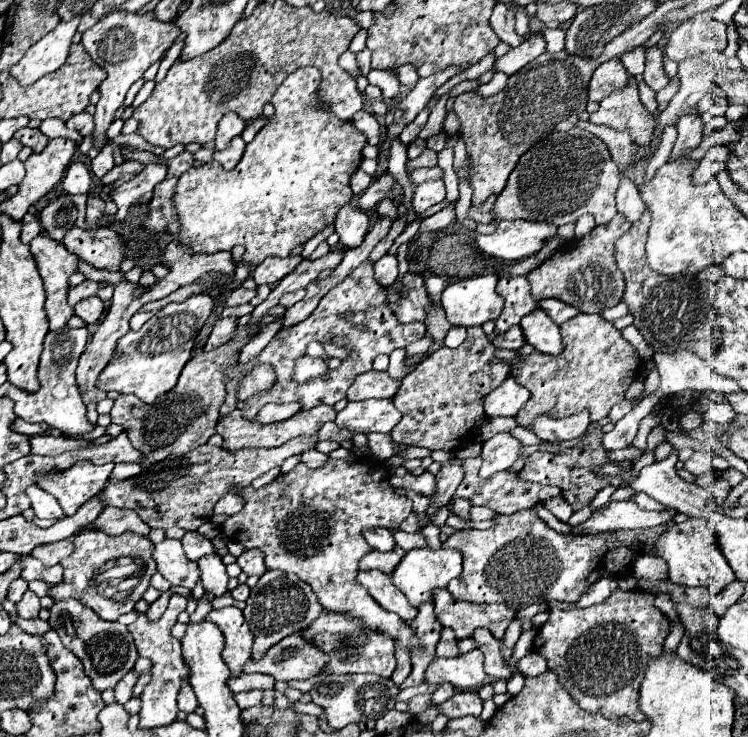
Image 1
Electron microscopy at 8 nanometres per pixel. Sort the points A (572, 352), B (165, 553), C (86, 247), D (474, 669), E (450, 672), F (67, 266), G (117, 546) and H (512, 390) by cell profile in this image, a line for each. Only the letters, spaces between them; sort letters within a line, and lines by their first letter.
A
B
C
D E
F
G
H

